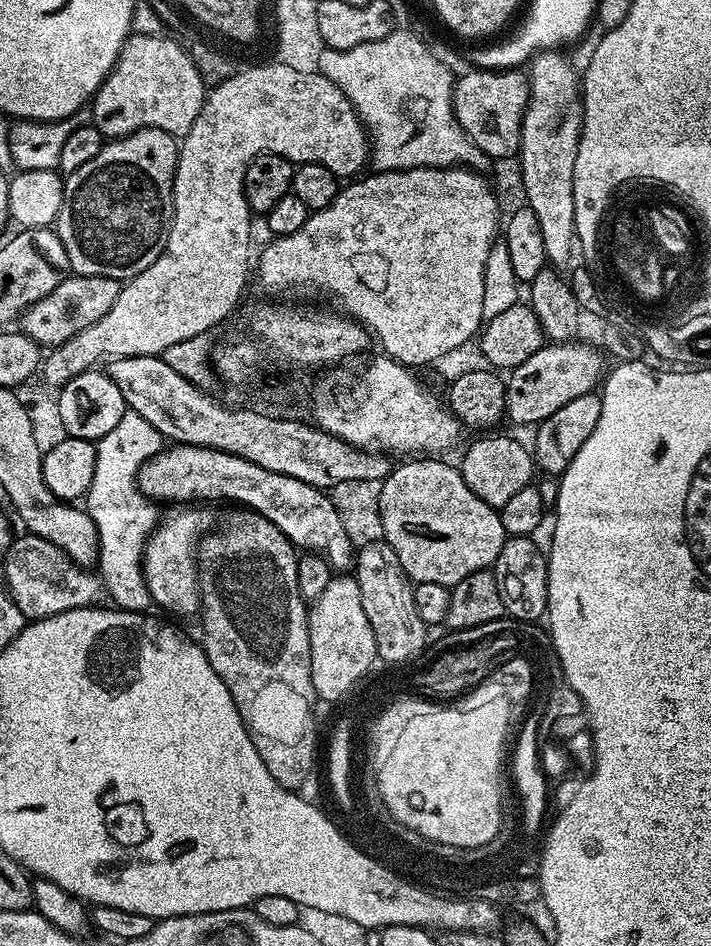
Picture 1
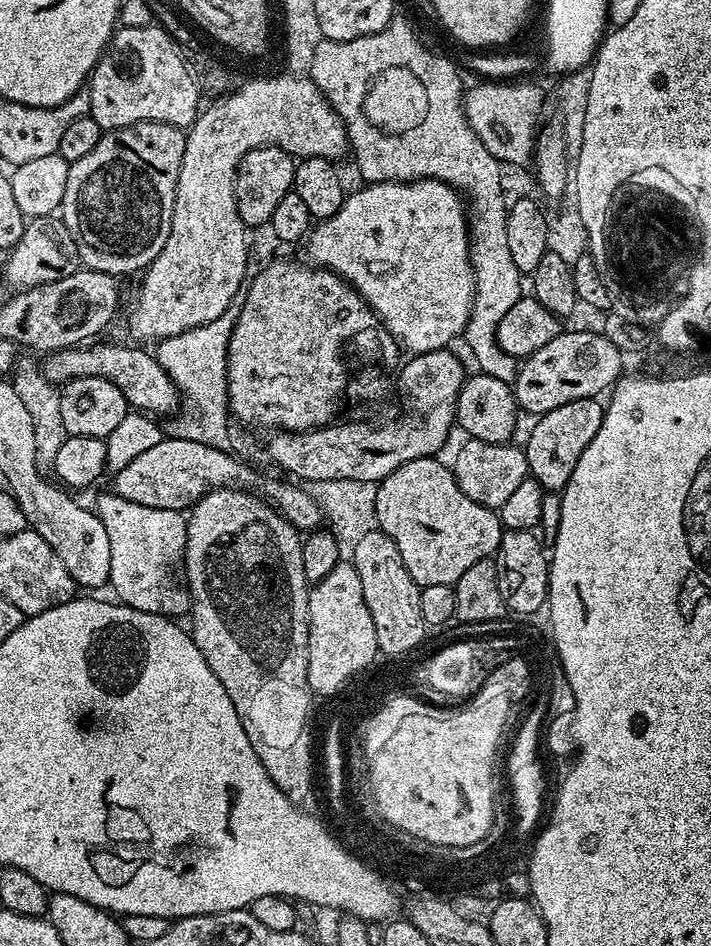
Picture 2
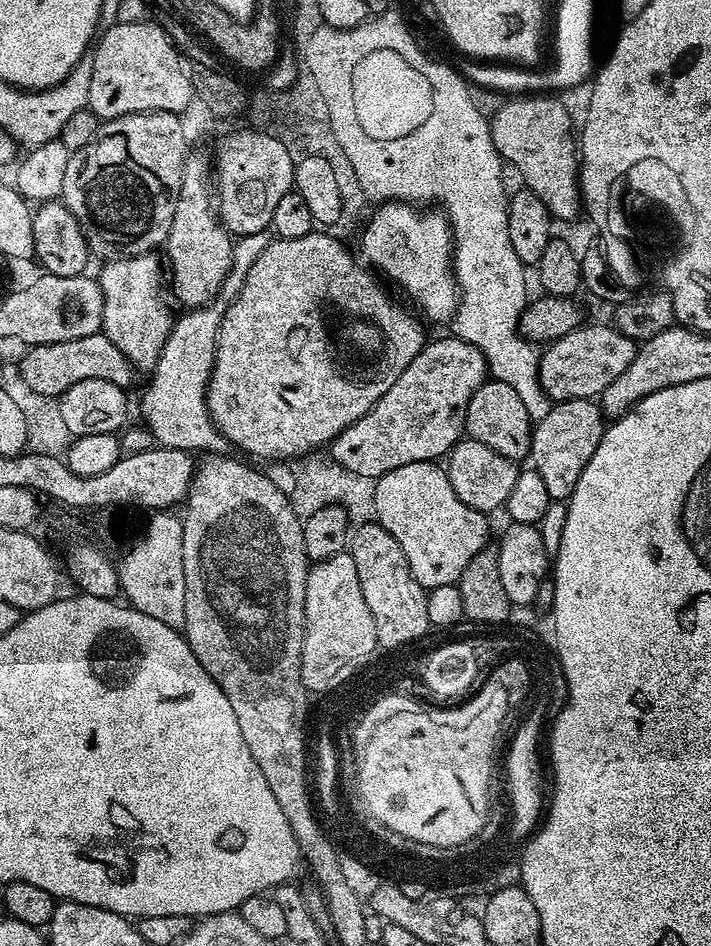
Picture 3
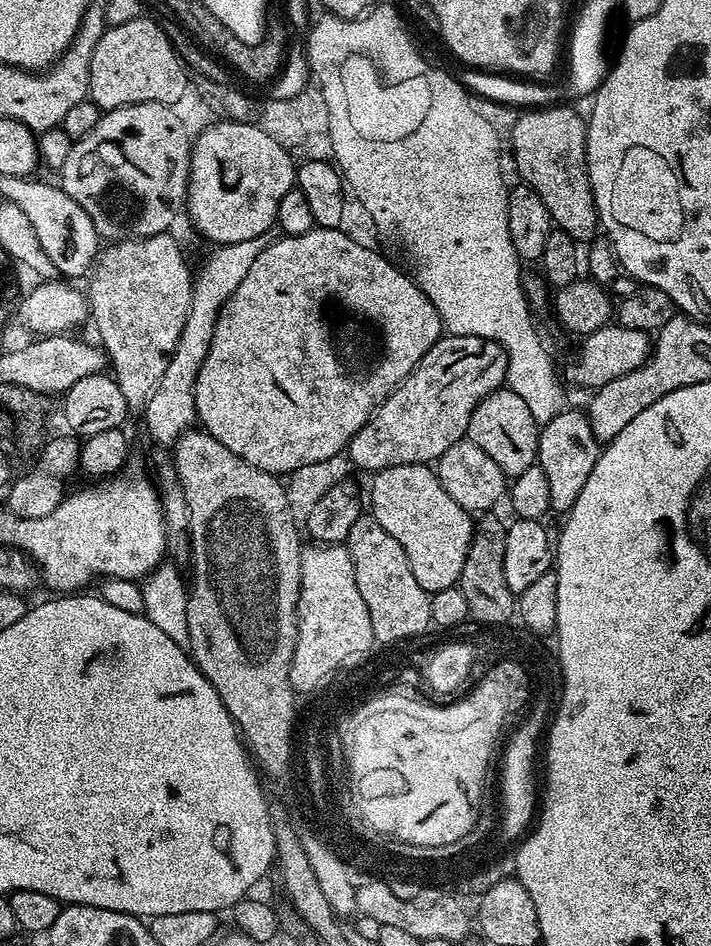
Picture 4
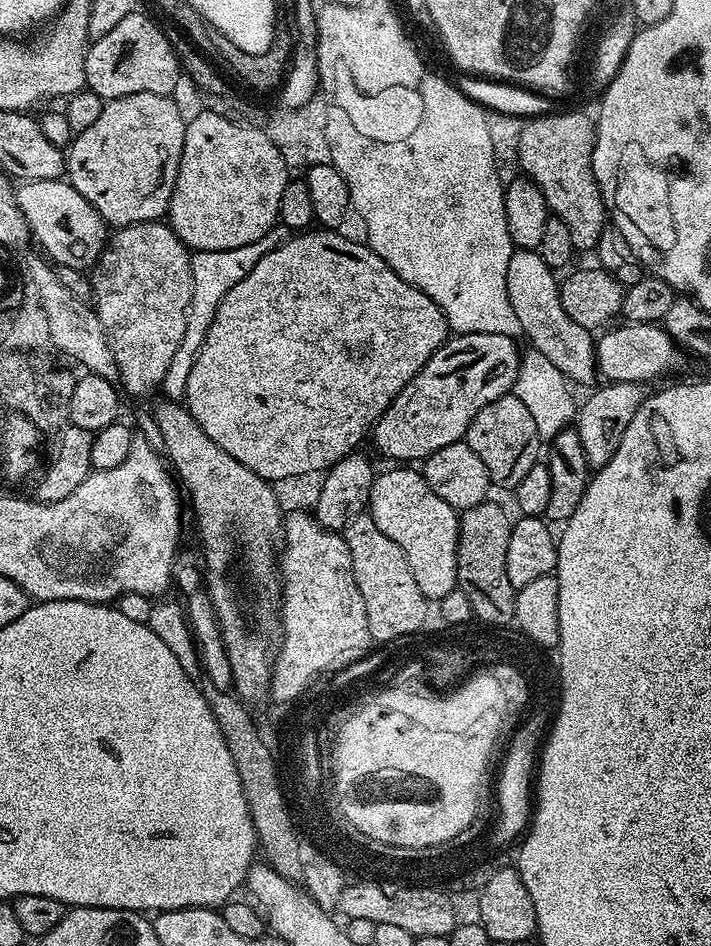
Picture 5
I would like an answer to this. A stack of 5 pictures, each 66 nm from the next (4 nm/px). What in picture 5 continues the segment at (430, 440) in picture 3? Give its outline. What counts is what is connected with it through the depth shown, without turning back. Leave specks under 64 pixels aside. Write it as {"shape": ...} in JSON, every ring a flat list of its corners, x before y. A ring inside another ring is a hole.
{"shape":[[462,332,445,340,444,345,426,362,426,366,422,366,422,370,418,374,414,374,414,378,410,378,410,382,396,395,394,402,390,402,387,410,376,419,376,425,374,425,370,433,370,440,376,443,377,450,380,451,382,455,389,456,392,462,416,462,412,460,423,462,428,459,430,454,442,450,442,446,461,443,461,441,467,437,470,422,474,422,478,410,482,410,482,406,490,406,490,402,509,395,509,393,515,389,518,370,520,369,520,361,522,359,522,348,519,348,516,343,517,341,513,339,513,337,507,336,506,334,478,334,477,332]]}

